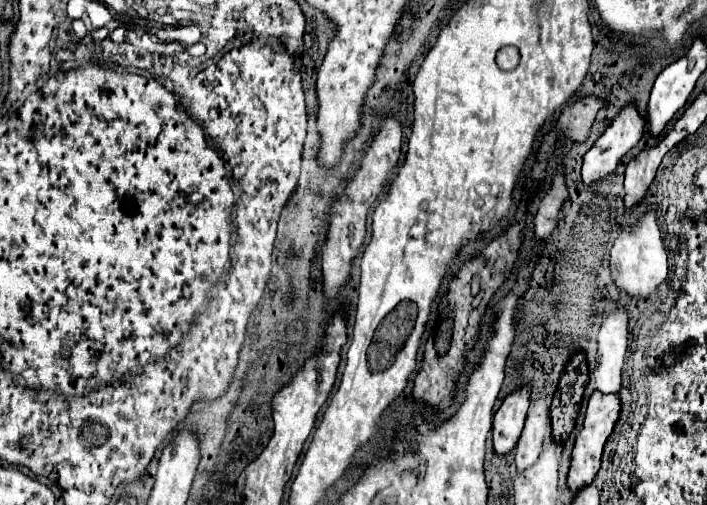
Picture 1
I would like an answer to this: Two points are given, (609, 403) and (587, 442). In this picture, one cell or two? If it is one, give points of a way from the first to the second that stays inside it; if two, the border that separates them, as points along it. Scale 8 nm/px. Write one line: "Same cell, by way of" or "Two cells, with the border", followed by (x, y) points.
Same cell, by way of (598, 424)

